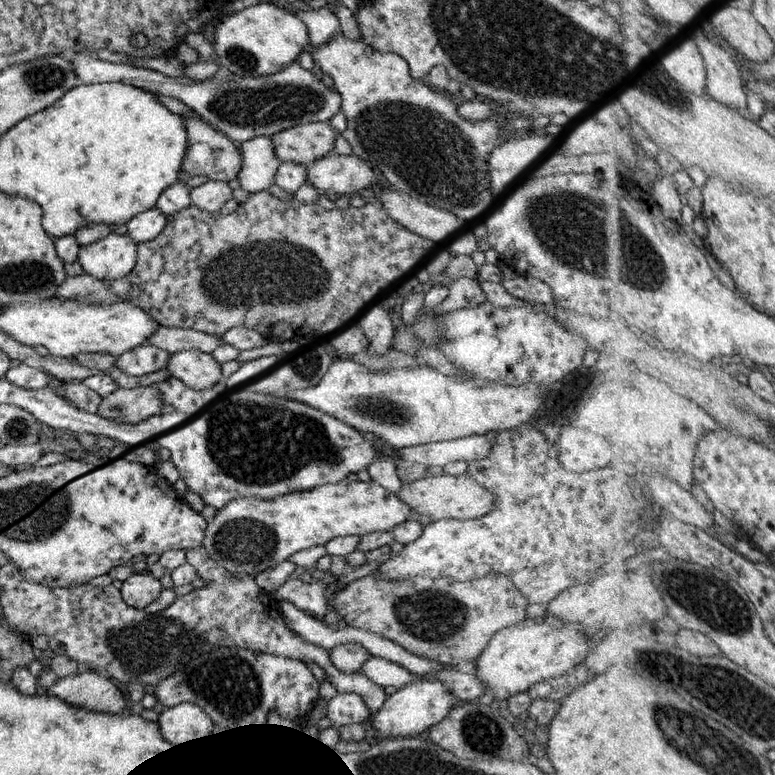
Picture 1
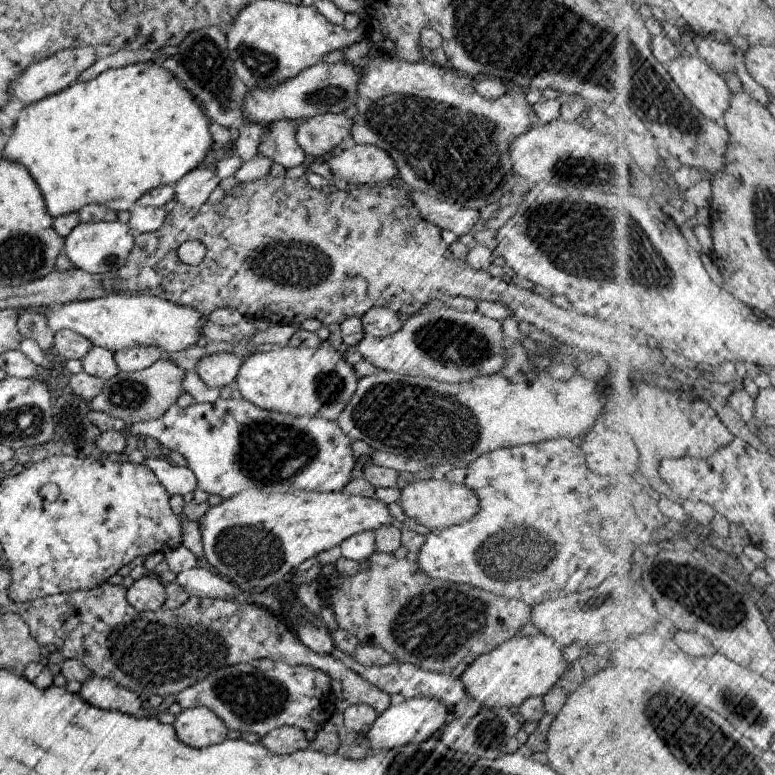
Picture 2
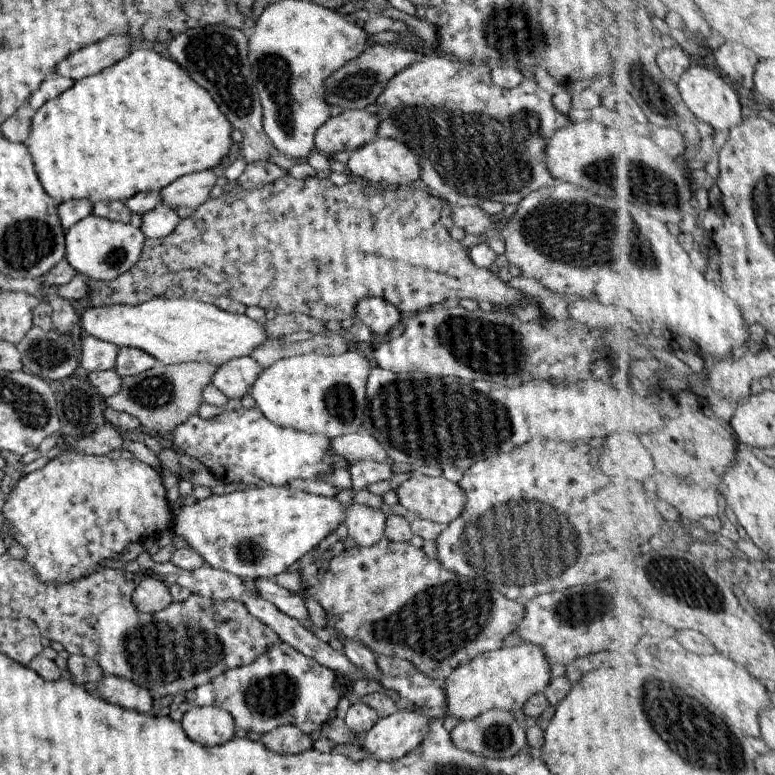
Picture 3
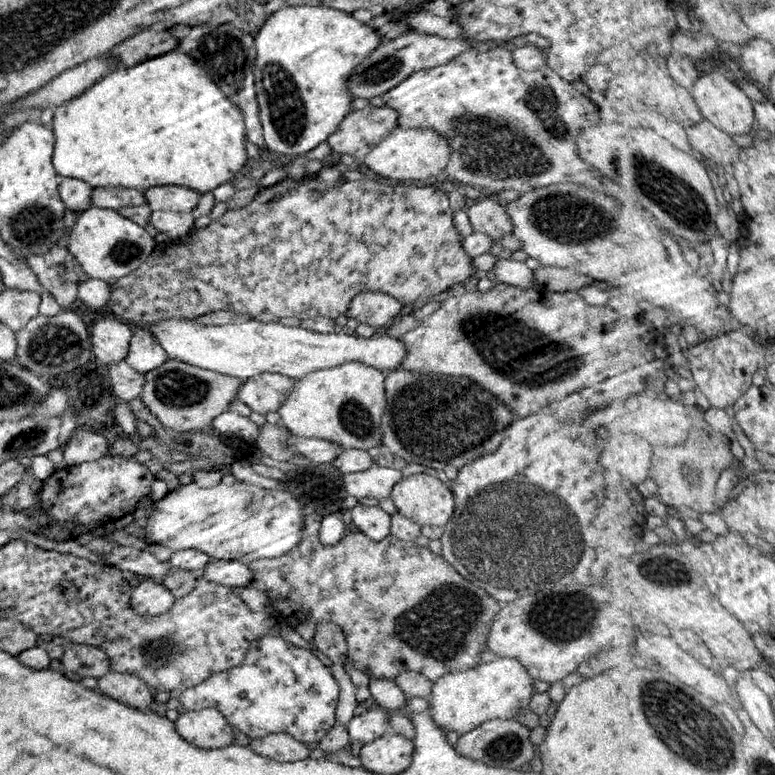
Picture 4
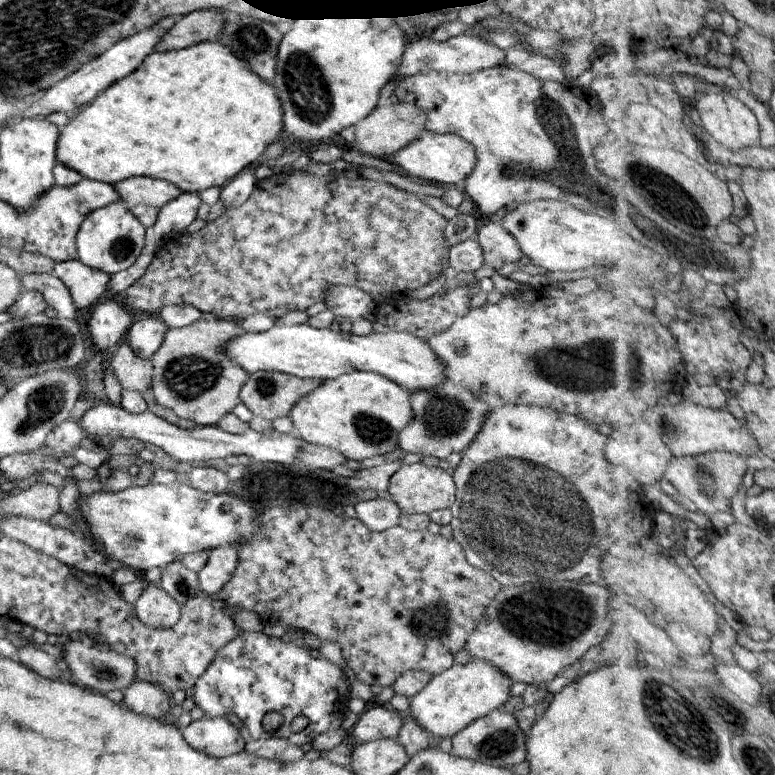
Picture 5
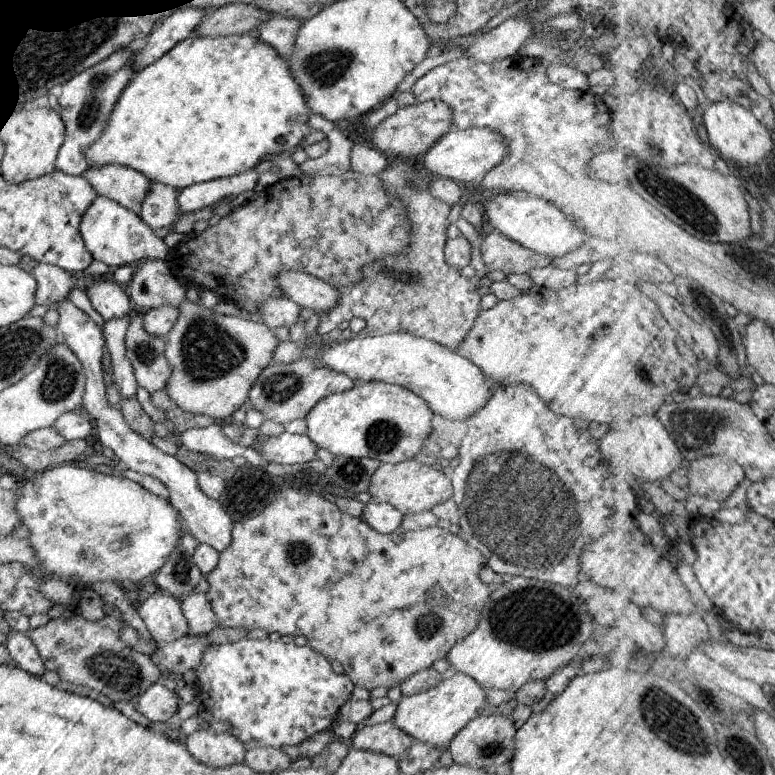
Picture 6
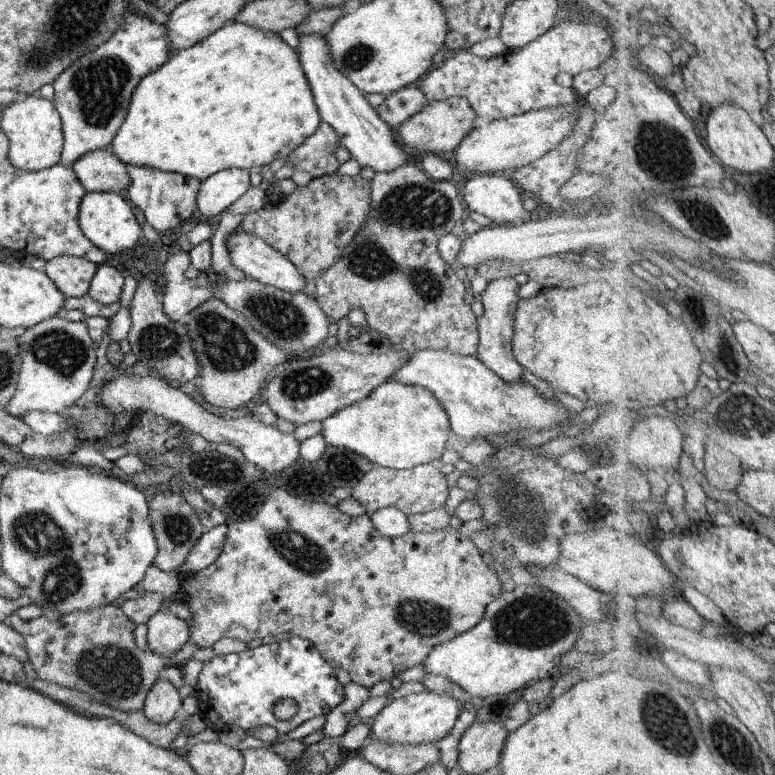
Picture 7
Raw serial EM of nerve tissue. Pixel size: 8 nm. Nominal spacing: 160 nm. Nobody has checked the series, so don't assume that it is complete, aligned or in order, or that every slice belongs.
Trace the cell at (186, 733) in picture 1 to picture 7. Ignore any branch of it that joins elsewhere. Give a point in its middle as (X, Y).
(216, 762)

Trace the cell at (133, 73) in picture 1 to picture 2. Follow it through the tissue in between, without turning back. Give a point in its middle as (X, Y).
(327, 88)

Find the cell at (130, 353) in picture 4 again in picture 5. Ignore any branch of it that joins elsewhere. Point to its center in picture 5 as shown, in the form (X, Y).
(144, 337)

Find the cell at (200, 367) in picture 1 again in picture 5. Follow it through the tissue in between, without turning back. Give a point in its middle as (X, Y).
(269, 395)

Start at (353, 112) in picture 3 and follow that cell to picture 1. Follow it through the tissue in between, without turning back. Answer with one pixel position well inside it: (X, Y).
(303, 145)

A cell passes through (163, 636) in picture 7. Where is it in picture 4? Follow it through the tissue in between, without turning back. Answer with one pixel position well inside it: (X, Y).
(149, 599)

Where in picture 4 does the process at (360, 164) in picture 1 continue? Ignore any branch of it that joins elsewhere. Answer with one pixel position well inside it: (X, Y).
(411, 155)

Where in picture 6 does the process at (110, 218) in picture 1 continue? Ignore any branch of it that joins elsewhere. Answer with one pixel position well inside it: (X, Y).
(215, 106)

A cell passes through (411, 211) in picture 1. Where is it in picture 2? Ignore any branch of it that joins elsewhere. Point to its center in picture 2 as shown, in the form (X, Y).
(459, 220)

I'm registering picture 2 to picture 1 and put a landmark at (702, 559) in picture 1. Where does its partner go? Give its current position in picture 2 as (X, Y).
(704, 562)

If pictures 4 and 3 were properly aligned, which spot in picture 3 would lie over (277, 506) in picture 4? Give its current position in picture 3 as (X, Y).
(276, 508)

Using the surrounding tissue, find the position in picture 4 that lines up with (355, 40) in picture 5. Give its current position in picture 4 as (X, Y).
(344, 43)

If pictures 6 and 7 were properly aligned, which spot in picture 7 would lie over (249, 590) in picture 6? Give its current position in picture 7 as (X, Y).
(249, 590)

